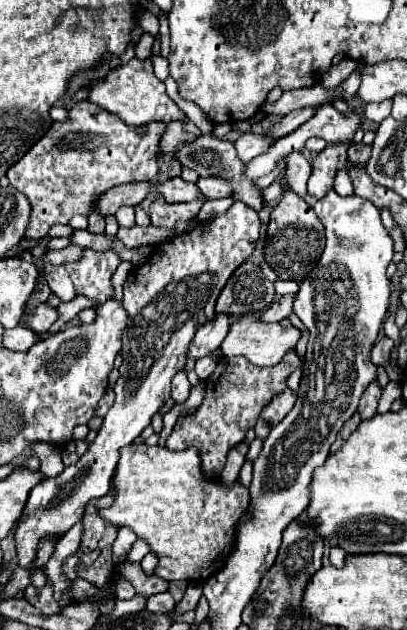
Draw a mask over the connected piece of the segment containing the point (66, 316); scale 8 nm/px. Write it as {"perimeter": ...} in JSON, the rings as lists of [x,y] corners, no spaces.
{"perimeter":[[[75,296],[71,302],[67,304],[59,304],[57,306],[57,312],[59,312],[59,318],[57,318],[57,324],[53,324],[49,328],[51,334],[59,332],[67,322],[71,322],[73,318],[77,318],[77,314],[83,310],[83,308],[95,308],[95,304],[91,304],[91,300],[83,300],[81,296]]]}

